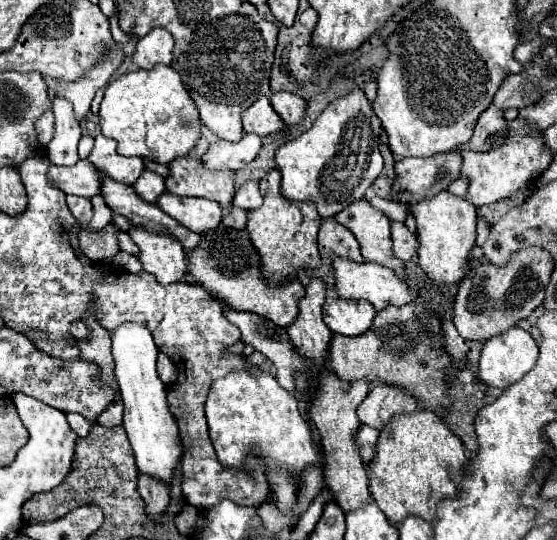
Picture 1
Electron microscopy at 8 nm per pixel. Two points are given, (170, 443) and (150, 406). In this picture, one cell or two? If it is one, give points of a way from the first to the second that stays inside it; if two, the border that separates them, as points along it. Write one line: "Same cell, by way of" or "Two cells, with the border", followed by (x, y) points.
Same cell, by way of (160, 427)

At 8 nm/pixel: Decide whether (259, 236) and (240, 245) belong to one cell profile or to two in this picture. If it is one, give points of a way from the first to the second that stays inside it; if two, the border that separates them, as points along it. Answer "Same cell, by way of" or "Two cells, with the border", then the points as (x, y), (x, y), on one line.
Two cells, with the border (245, 229), (250, 237), (250, 242), (252, 242), (260, 257), (260, 272), (269, 283), (284, 285), (296, 278)

